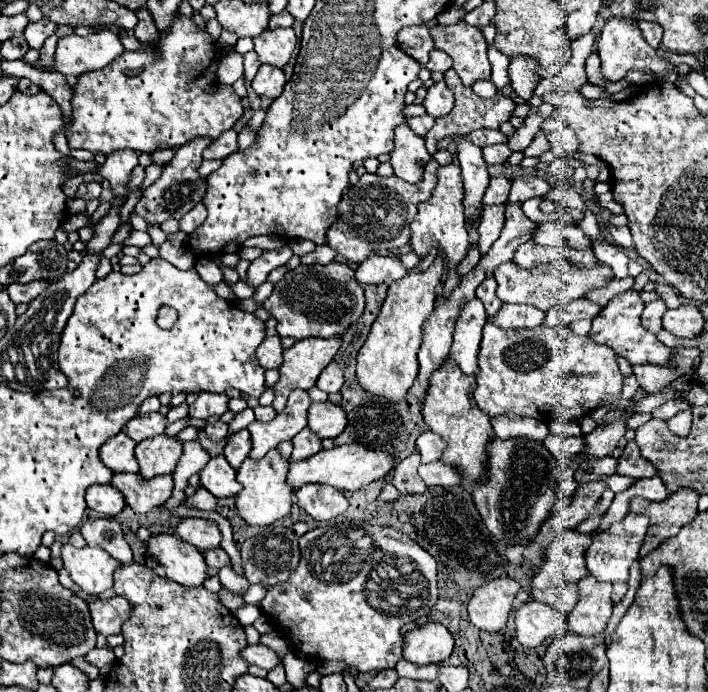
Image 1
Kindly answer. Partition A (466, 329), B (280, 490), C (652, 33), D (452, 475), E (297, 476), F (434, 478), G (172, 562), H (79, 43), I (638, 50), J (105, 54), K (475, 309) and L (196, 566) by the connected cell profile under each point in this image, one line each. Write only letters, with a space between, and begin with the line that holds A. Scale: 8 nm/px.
A K
B
C
D F
E
G L
H J
I

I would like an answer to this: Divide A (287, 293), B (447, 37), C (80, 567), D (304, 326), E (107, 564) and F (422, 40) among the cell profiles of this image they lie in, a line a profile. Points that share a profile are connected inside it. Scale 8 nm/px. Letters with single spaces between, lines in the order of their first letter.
A D
B
C E
F

